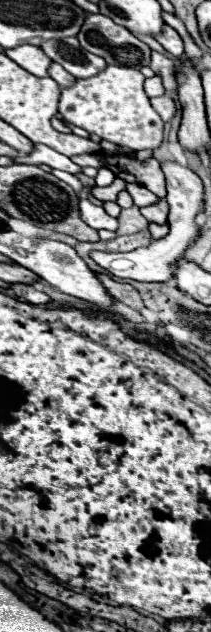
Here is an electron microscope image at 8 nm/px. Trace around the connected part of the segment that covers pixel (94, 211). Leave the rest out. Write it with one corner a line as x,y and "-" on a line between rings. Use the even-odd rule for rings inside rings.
80,199
80,217
86,225
92,229
108,229
108,231
118,231
118,221
110,217
102,205
92,203
90,199

